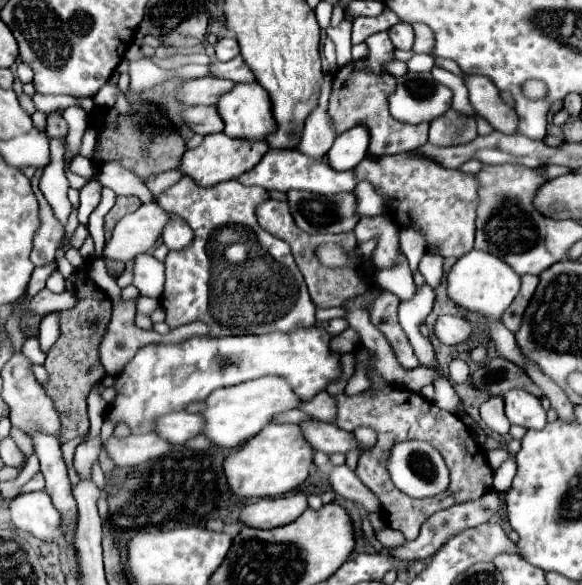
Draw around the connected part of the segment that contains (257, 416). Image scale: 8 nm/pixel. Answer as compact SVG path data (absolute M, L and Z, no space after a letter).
M259 378L249 380L237 386L219 388L207 398L207 410L205 416L205 436L215 444L223 448L237 448L243 442L251 440L255 434L259 434L267 424L275 420L275 416L293 410L301 404L301 398L291 390L289 382L285 378Z

